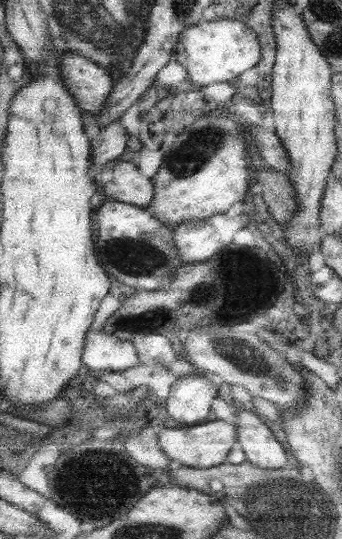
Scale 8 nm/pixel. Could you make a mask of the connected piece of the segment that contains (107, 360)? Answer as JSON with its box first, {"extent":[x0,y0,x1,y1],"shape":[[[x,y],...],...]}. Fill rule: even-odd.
{"extent":[81,329,139,373],"shape":[[[102,329],[86,330],[82,351],[81,364],[89,368],[92,372],[104,371],[111,373],[122,373],[126,369],[131,369],[139,364],[132,347],[131,340],[120,340],[110,334],[105,334]]]}

